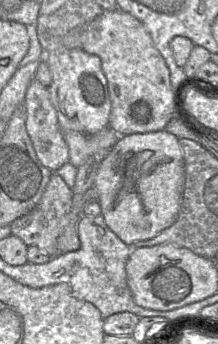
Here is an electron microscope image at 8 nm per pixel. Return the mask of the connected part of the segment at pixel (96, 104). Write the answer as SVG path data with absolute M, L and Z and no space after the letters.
M62 46L46 52L43 59L47 62L52 75L52 82L48 89L60 128L63 131L95 134L108 127L111 100L100 58L81 48L68 49Z

